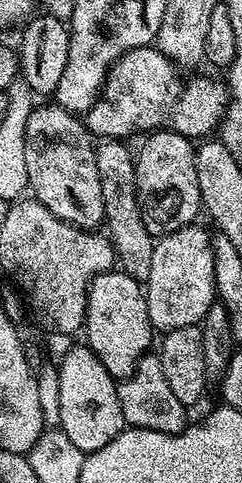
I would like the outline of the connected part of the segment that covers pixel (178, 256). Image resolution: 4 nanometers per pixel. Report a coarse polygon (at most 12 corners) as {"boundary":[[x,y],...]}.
{"boundary":[[213,240],[153,244],[143,290],[154,332],[198,326],[217,299]]}

